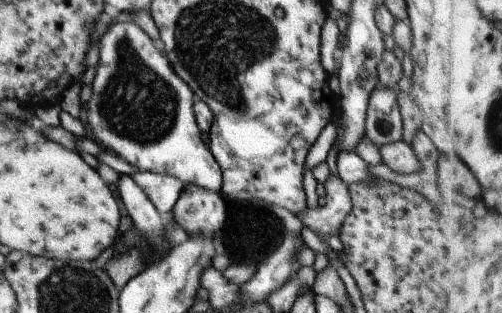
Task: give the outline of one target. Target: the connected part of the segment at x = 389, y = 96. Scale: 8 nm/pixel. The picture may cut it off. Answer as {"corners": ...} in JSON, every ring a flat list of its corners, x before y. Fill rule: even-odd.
{"corners":[[381,85,371,92,366,111,365,133,367,139,379,148,402,139,404,127,397,103,398,92,397,86,387,89]]}

